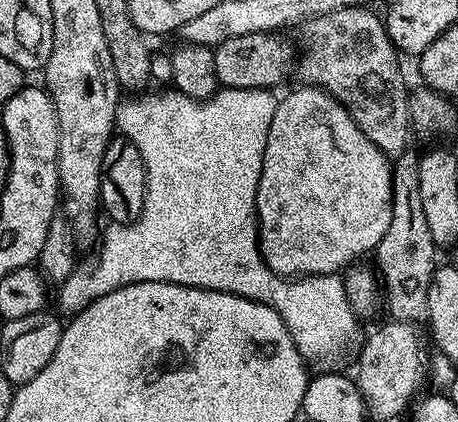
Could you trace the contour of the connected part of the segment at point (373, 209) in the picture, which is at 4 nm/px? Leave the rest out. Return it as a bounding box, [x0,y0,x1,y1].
[257,87,392,277]

